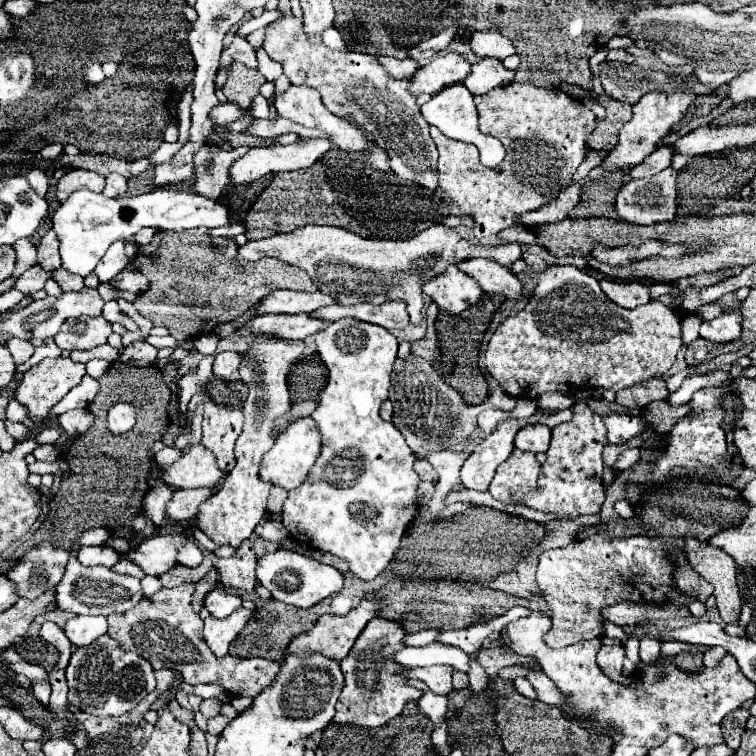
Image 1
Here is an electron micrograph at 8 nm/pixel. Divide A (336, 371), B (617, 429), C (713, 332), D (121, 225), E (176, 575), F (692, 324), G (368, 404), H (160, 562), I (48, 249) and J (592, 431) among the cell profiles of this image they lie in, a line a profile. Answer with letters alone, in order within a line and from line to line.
A G
B
C
D
E
F
H
I
J

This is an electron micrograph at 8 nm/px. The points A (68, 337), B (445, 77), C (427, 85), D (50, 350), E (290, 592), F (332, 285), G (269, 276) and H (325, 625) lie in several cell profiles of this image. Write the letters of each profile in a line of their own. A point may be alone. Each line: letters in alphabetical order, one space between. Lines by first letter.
A
B C
D
E
F
G
H

